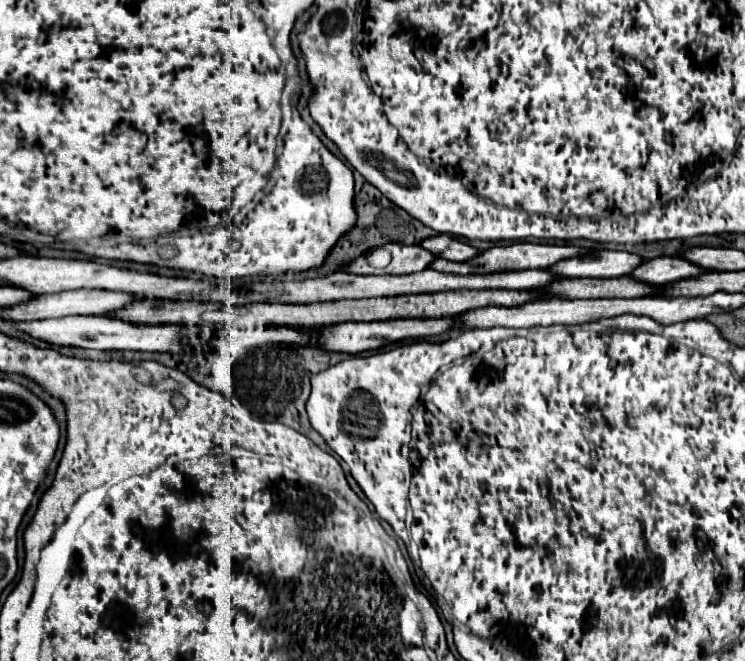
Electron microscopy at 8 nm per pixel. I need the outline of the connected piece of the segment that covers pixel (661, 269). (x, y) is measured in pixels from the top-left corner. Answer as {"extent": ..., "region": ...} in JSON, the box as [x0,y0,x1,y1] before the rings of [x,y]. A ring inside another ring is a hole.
{"extent":[634,256,710,286],"region":[[[664,256],[664,258],[646,260],[644,266],[638,266],[638,270],[634,270],[634,278],[642,280],[642,282],[664,286],[670,282],[686,280],[686,278],[696,278],[706,272],[710,272],[710,270],[702,270],[702,266],[696,266],[684,258]]]}

